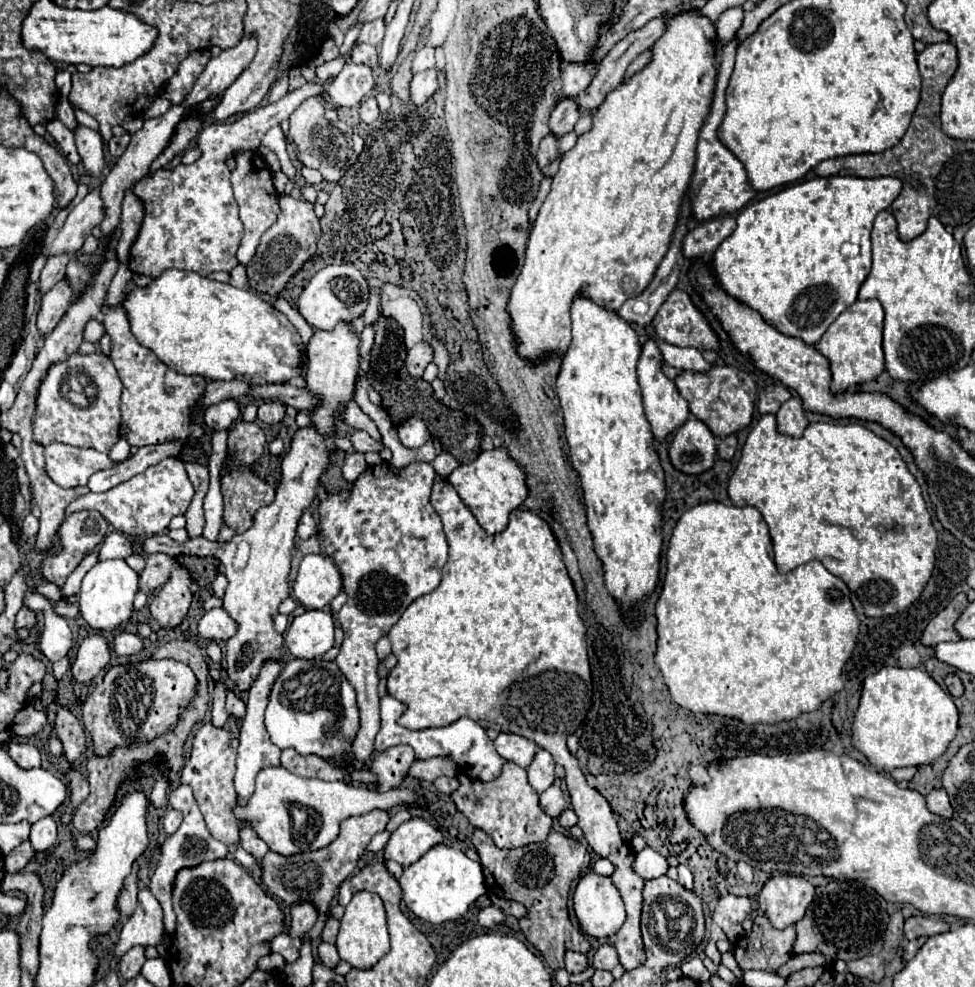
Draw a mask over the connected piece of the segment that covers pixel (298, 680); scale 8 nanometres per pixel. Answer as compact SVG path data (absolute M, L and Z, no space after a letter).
M294 659L284 665L272 687L264 723L276 747L292 747L300 755L318 755L330 763L338 763L346 757L360 727L356 691L336 663Z

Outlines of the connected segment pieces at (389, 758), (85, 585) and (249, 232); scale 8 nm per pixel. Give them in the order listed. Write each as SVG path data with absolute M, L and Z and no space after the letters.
M396 745L382 753L376 753L370 761L368 769L378 777L376 787L378 791L394 789L406 777L410 765L414 763L414 751L408 745Z
M126 559L98 561L82 581L82 591L78 595L80 615L96 631L114 631L118 625L130 619L134 611L132 601L136 591L138 591L138 573L128 567Z
M256 151L236 155L236 171L232 171L232 187L234 187L236 203L240 207L240 219L244 223L244 237L236 251L236 259L238 259L238 263L246 265L254 257L260 235L276 221L280 209L276 203L276 189L272 183L272 173L270 173L268 165L264 163L264 159Z

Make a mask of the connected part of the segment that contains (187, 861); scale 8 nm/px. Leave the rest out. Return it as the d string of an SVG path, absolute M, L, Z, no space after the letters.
M178 785L176 789L172 789L170 795L168 795L168 803L170 803L174 809L182 811L184 821L182 821L180 829L178 829L174 835L166 837L166 841L160 845L158 863L156 863L154 875L150 877L148 889L152 891L152 895L158 899L158 903L160 903L162 909L164 909L164 931L166 931L166 933L172 933L174 927L176 927L176 915L174 915L174 911L172 911L172 891L174 891L174 879L176 879L178 871L188 869L188 867L196 867L196 865L200 865L200 863L204 863L204 861L224 859L224 857L228 857L228 847L226 847L224 843L216 841L216 839L208 833L208 829L206 829L206 825L204 825L204 819L202 819L202 813L200 813L200 809L198 809L198 803L196 803L196 799L194 799L194 795L192 795L192 789L190 789L188 785Z

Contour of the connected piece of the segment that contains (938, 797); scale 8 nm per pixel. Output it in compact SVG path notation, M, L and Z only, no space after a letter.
M936 789L932 791L928 797L926 797L926 803L928 803L928 809L940 817L946 817L950 819L952 817L952 807L950 807L950 801L948 801L948 795L944 789Z

